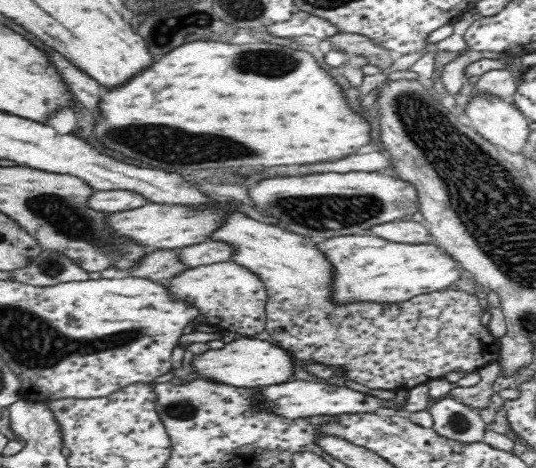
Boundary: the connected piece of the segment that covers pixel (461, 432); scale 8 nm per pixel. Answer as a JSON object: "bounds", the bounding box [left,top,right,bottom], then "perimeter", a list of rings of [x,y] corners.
{"bounds":[427,397,486,443],"perimeter":[[[441,397],[427,410],[433,415],[432,428],[439,435],[463,443],[482,441],[486,423],[469,405],[463,404],[459,399]]]}

